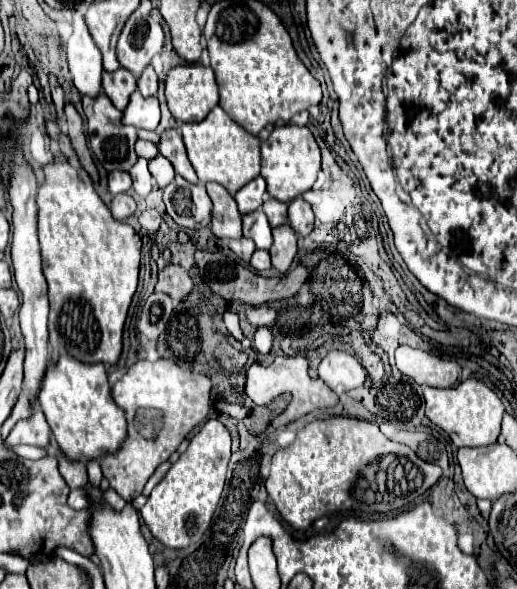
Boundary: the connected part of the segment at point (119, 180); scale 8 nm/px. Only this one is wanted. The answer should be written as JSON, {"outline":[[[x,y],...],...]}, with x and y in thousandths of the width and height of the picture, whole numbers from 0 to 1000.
{"outline":[[[238,289],[211,292],[211,326],[219,333],[234,329],[234,326],[250,326],[250,323],[253,323],[253,299],[250,299],[250,292],[238,292]]]}

